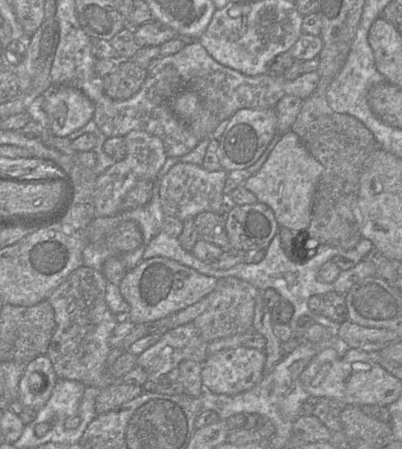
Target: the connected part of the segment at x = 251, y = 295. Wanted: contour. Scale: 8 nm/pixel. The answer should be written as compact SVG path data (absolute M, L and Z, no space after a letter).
M238 278L218 279L211 293L209 305L201 315L194 319L193 324L207 343L248 332L253 328L254 310L259 293L260 291L255 286Z

